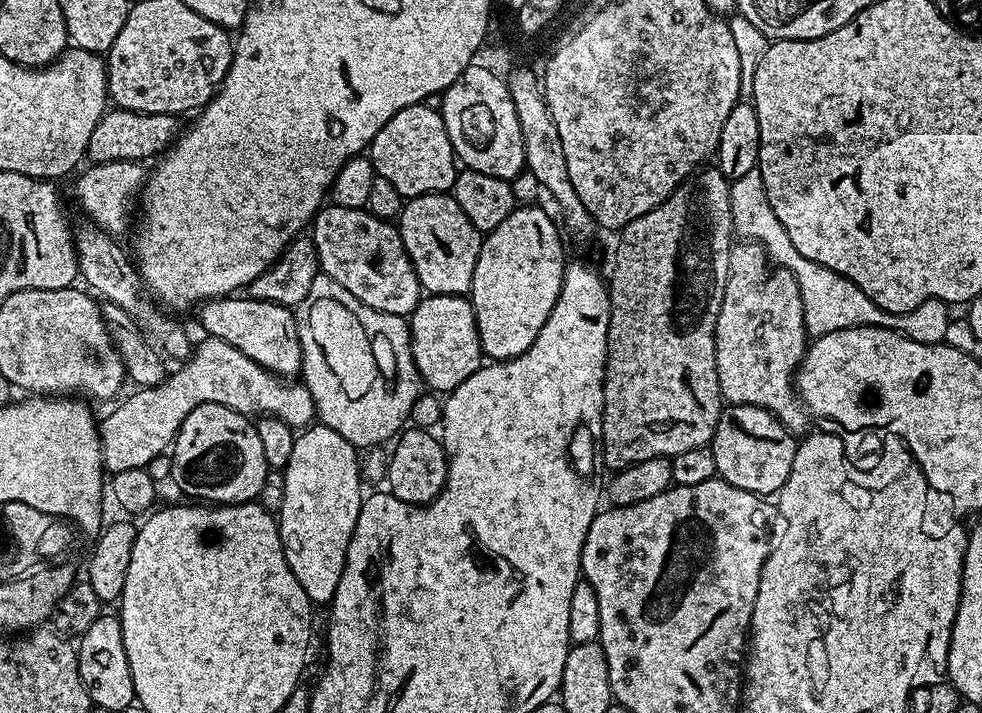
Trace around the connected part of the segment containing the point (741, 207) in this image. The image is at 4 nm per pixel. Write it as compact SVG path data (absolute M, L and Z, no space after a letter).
M759 167L750 170L750 174L742 174L742 178L731 181L730 210L732 211L732 230L737 237L744 240L754 240L766 250L768 259L773 264L790 270L800 287L802 294L802 310L804 311L804 325L808 327L809 337L834 334L834 330L860 328L861 326L875 326L889 328L909 336L914 342L923 344L942 344L948 337L949 305L941 300L927 300L914 310L895 316L893 312L882 310L854 282L842 278L834 270L826 266L818 266L818 262L810 262L810 258L798 254L794 242L790 242L790 234L786 234L786 226L778 222L778 214L770 206L770 198L766 198L764 183L760 177Z

